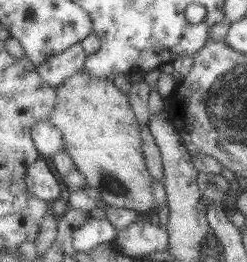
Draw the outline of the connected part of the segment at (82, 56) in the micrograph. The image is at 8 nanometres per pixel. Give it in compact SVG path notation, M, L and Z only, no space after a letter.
M77 43L64 53L53 55L48 61L38 64L38 71L48 85L59 87L83 69L87 53L81 43Z

